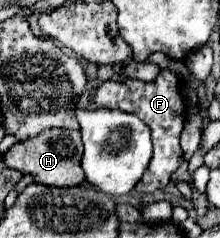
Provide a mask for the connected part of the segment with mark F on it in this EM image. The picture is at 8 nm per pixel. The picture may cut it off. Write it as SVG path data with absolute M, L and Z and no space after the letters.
M161 71L157 79L145 83L137 79L125 79L121 83L117 81L105 81L97 87L93 101L99 107L107 109L121 109L125 113L137 115L141 121L145 121L151 129L153 137L153 159L149 169L145 171L143 179L137 183L137 193L155 193L159 189L165 189L169 183L169 177L175 173L175 169L181 163L181 147L179 147L179 135L185 125L185 99L183 99L183 81L171 73L171 71Z

